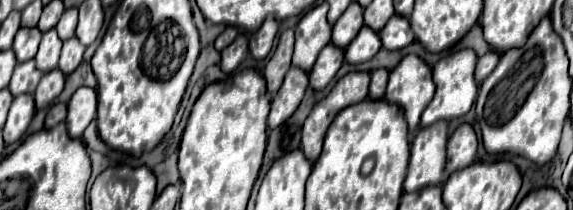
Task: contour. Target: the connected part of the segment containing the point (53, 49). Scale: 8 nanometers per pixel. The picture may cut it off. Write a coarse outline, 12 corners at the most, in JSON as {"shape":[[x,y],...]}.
{"shape":[[57,31],[43,33],[35,55],[43,73],[57,69],[61,39]]}

